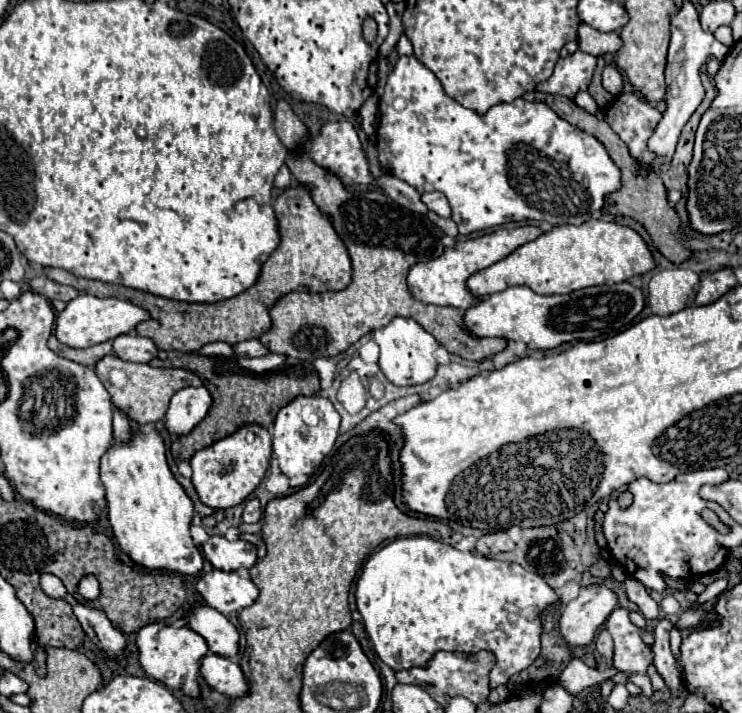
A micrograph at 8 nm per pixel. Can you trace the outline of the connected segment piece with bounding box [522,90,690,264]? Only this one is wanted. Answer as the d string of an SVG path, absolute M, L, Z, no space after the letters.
M538 90L526 92L522 98L530 100L530 102L546 102L560 118L564 118L572 126L592 134L594 138L598 138L604 144L604 148L608 150L612 162L620 168L620 174L622 174L620 190L616 190L612 194L606 194L606 198L604 198L604 208L602 208L604 214L612 212L614 218L628 218L628 210L630 210L632 218L646 228L646 232L650 234L650 238L652 238L654 246L660 250L660 254L664 254L674 264L680 264L680 262L684 262L688 258L690 250L680 246L680 218L674 212L674 208L668 206L668 202L666 202L666 188L662 184L662 178L652 170L652 166L640 164L638 160L634 160L630 156L628 148L624 146L624 142L618 138L618 134L602 118L596 118L594 114L590 114L584 108L576 106L570 98L564 98L564 96L558 96L558 94L544 94L544 92L538 92Z

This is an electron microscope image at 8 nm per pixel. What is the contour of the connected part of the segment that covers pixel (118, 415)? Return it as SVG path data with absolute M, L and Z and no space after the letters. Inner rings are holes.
M114 410L114 440L116 442L128 442L130 438L132 438L130 420L120 410Z

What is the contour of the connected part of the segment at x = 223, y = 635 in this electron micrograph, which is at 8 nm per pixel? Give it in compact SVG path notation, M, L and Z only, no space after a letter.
M200 606L188 618L188 628L198 632L206 642L212 654L232 658L238 654L240 634L236 626L218 610L210 606Z

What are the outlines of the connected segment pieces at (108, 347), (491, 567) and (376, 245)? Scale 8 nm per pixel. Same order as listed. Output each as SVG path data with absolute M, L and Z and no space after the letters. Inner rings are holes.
M50 336L48 338L48 348L56 354L60 354L62 358L68 358L72 362L78 362L78 364L84 364L84 366L94 366L102 356L110 354L112 352L112 342L102 342L102 344L96 344L96 346L90 346L90 348L84 348L84 350L74 350L70 346L64 346L58 342L56 336Z
M428 536L398 538L398 540L390 542L388 546L380 548L378 552L374 552L368 558L368 562L364 564L362 574L358 578L358 584L356 584L356 604L358 604L358 610L360 610L362 618L364 618L366 634L374 642L374 650L382 658L384 664L388 664L392 670L404 670L404 668L412 668L412 666L424 666L434 656L434 652L438 652L438 650L462 650L462 652L490 650L496 656L496 666L490 672L490 686L492 688L496 688L500 684L508 684L508 680L514 674L522 672L524 668L528 668L538 658L540 655L540 630L542 630L542 626L540 626L540 612L548 604L554 604L556 600L558 600L558 596L554 594L554 590L538 574L532 574L532 572L524 570L520 564L508 564L508 562L498 562L498 560L492 560L492 558L486 558L486 556L480 556L480 554L460 552L460 550L456 550L450 544L438 542L438 540L428 538Z
M290 154L286 164L298 182L312 186L314 204L322 214L330 216L334 230L348 248L352 260L352 282L338 292L284 294L270 310L270 330L258 338L268 352L298 360L338 356L366 332L386 326L396 316L420 322L420 326L424 326L440 346L466 360L480 362L506 348L506 340L502 338L472 336L464 328L462 312L458 308L424 304L408 292L406 276L410 266L438 258L444 252L440 242L442 230L438 226L434 226L426 216L414 214L388 200L388 196L378 188L358 190L344 186L332 172L314 164L308 154Z

